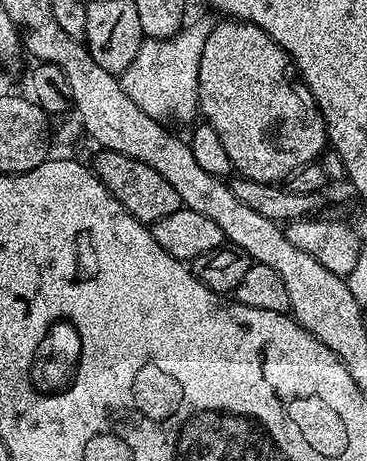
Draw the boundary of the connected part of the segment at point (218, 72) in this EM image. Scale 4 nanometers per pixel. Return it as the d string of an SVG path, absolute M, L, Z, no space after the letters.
M223 19L216 24L215 29L205 40L204 51L201 54L200 75L199 75L199 102L198 112L202 120L217 131L221 138L221 144L225 146L225 151L229 154L231 168L236 174L248 177L254 181L270 181L272 183L282 182L284 179L296 173L303 165L310 165L328 148L327 124L323 121L321 111L313 99L306 85L297 76L297 70L287 53L275 42L268 33L261 31L261 27L251 25L247 21L237 21L234 19Z

